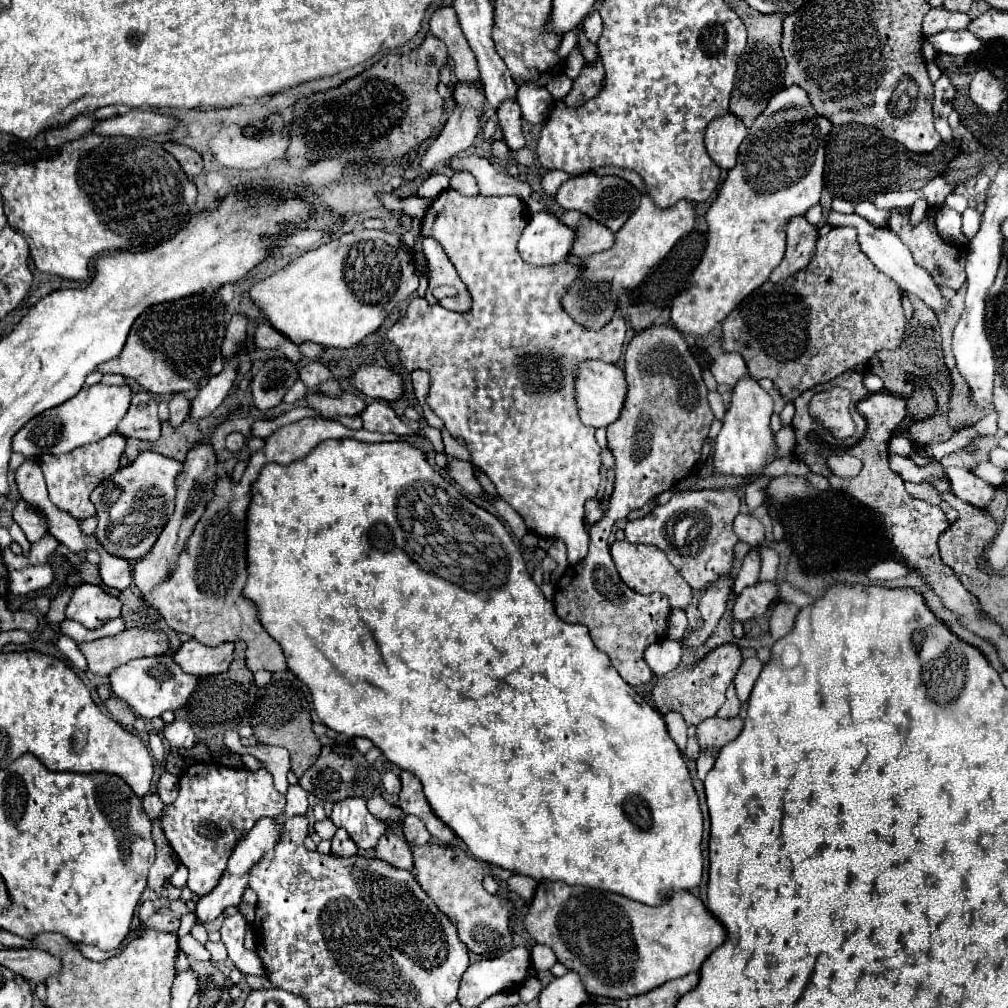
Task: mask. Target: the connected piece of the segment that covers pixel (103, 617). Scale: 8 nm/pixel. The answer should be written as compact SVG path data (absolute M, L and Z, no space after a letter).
M84 583L74 589L66 607L66 617L82 623L86 629L98 629L106 621L120 617L122 601L98 585Z

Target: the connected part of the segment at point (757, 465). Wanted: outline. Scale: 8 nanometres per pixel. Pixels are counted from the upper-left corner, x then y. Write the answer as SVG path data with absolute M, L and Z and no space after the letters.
M744 379L738 387L732 389L730 409L726 411L722 429L714 441L714 457L712 457L712 473L722 477L750 477L758 473L770 457L776 455L774 433L770 431L770 415L772 415L772 399L758 385L758 381Z

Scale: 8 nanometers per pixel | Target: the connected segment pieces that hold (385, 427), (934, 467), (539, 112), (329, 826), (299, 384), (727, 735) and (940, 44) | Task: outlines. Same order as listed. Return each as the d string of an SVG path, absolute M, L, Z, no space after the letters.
M376 401L368 405L361 413L363 428L366 431L394 431L396 435L408 435L410 427L404 425L396 413L382 401Z
M890 455L890 469L894 473L898 473L904 481L910 483L922 483L922 481L932 481L934 475L944 477L944 471L940 462L933 461L920 467L916 465L910 457L902 457L902 455Z
M520 81L520 83L516 83L516 87L518 87L516 101L522 109L522 117L532 125L542 123L554 107L552 95L546 89L538 87L536 83Z
M322 819L314 823L314 831L320 835L320 839L332 839L336 833L336 825L330 819Z
M299 379L293 386L290 391L288 391L288 395L284 395L283 402L292 405L294 401L300 401L306 395L306 387L301 379Z
M710 717L706 721L702 721L698 725L698 741L702 747L722 747L726 745L728 741L736 739L738 733L742 731L742 725L744 721L740 717L734 717L734 719L718 719L718 717Z
M940 31L928 37L928 41L936 47L936 51L950 53L954 57L972 55L984 47L984 43L970 31Z

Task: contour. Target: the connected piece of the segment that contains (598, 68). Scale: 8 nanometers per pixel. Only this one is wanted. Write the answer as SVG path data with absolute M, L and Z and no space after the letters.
M600 55L596 57L596 61L586 63L578 75L578 79L574 79L574 87L572 91L564 97L564 103L568 107L580 107L586 99L592 99L598 93L598 87L602 85L604 79L604 65Z

